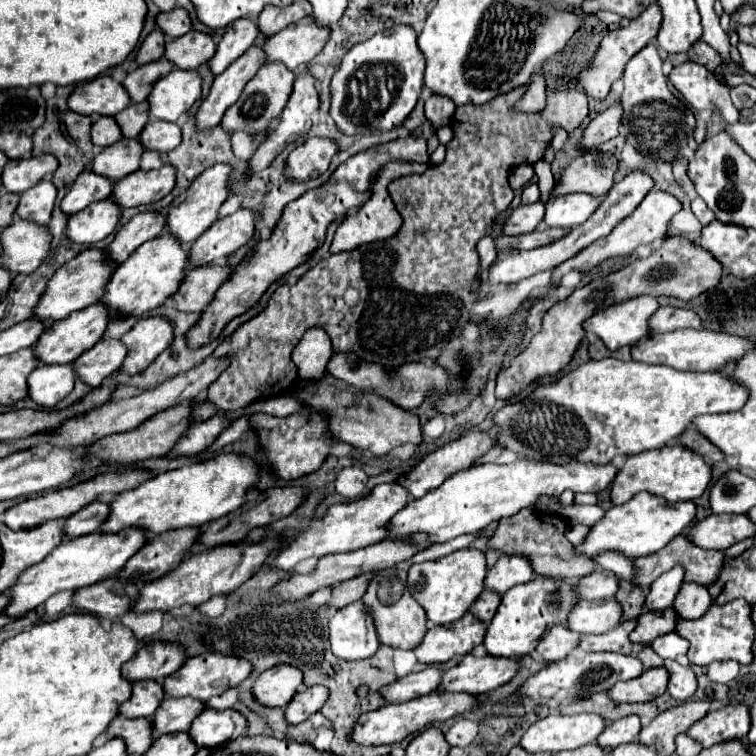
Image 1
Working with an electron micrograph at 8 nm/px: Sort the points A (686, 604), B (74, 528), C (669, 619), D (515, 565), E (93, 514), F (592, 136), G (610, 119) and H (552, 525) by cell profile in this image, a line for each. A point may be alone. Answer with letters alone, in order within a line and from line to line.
A
B E
C
D
F G
H

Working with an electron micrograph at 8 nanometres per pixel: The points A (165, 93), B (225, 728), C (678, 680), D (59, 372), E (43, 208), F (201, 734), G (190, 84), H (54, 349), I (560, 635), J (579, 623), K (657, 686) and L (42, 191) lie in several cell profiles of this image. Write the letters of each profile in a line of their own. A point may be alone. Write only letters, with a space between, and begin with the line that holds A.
A G
B F
C
D
E L
H
I
J
K

